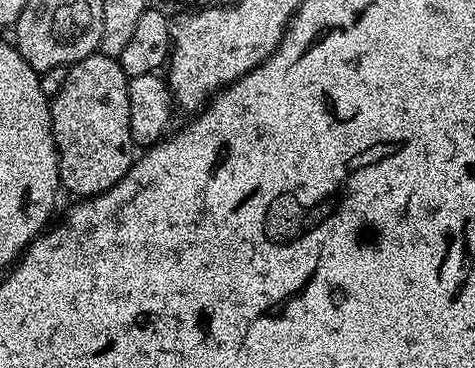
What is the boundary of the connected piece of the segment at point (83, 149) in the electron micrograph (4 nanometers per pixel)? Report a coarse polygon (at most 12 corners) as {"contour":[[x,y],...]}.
{"contour":[[97,51],[51,98],[61,186],[87,199],[134,163],[128,76]]}

